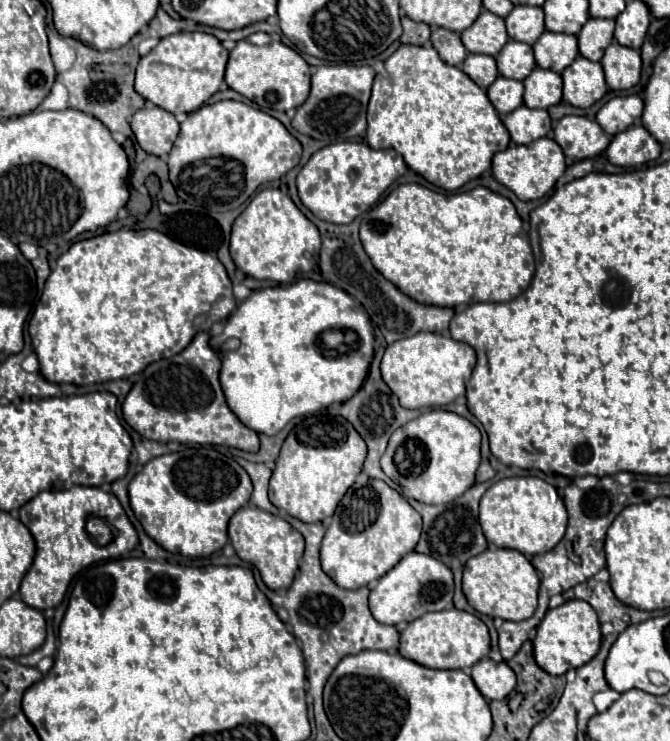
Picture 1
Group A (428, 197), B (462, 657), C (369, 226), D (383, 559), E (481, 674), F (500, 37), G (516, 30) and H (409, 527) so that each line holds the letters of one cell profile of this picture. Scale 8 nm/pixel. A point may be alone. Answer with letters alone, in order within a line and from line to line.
A C
B
D H
E
F
G

